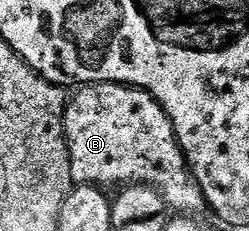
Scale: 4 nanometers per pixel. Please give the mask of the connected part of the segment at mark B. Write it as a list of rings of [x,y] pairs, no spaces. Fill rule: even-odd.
[[[102,81],[81,85],[77,94],[68,98],[65,106],[65,142],[71,159],[71,175],[74,186],[93,185],[108,187],[117,185],[152,185],[163,195],[166,206],[177,215],[201,215],[206,212],[205,196],[193,177],[185,152],[177,141],[172,119],[163,107],[147,91],[134,85],[116,85]]]

